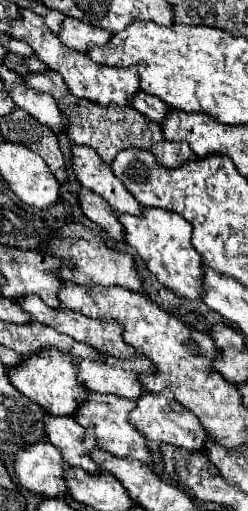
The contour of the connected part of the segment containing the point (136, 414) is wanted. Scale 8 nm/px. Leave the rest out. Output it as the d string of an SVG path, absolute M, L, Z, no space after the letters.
M145 391L145 397L137 401L137 409L131 413L131 421L153 443L167 443L173 447L183 447L189 453L199 453L199 451L203 453L207 449L205 447L207 431L201 427L199 419L191 411L177 405L177 401L173 399L173 393L169 391L163 391L163 393Z

